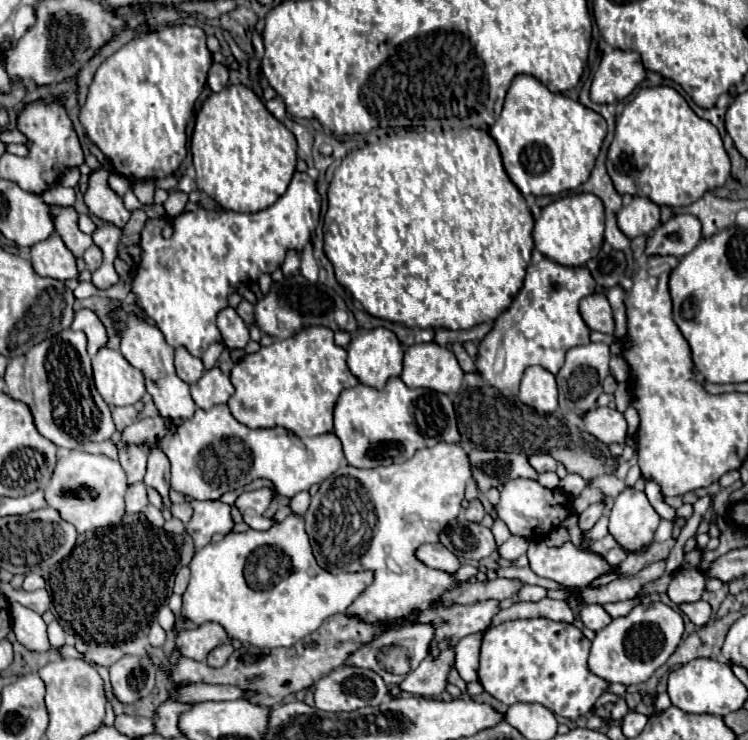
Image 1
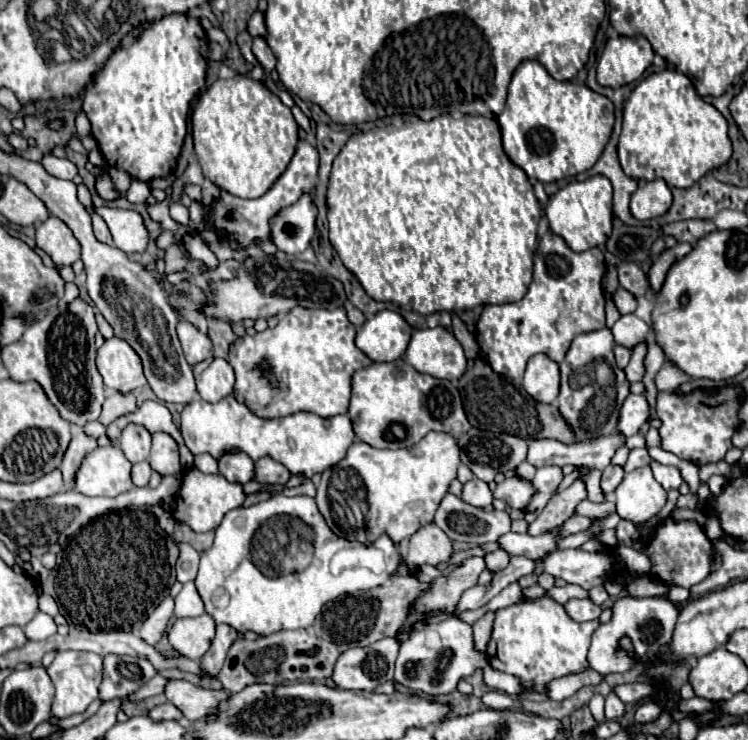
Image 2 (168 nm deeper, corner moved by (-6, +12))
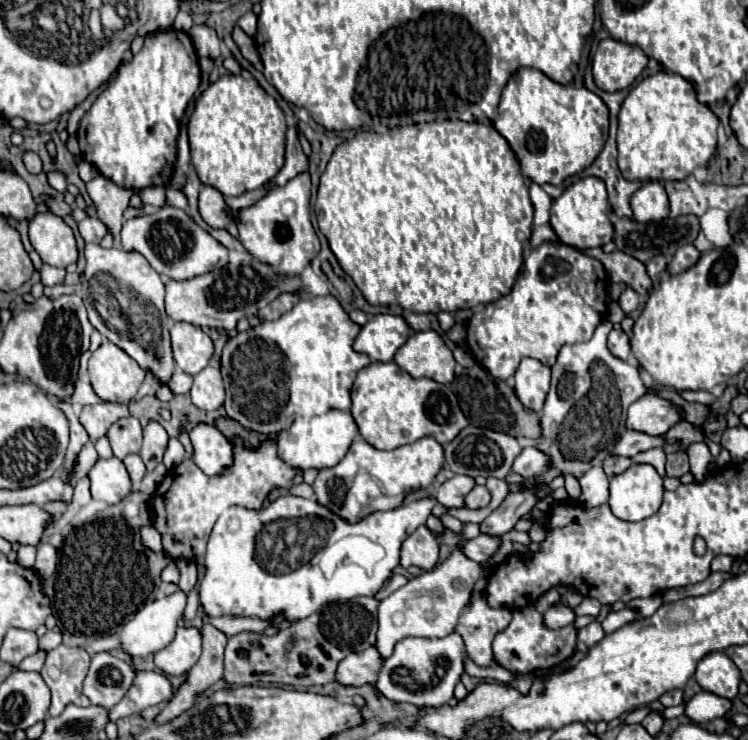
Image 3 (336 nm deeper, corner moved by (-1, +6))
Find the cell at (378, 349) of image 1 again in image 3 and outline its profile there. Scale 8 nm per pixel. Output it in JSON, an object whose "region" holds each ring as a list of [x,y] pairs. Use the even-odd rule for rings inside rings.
{"region":[[[376,314],[362,326],[354,350],[368,354],[372,360],[390,362],[410,334],[412,330],[402,316]]]}

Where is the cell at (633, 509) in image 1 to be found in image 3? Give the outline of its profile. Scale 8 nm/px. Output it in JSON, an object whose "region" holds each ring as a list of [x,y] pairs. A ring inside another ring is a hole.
{"region":[[[632,464],[626,472],[610,478],[610,508],[612,512],[628,522],[638,522],[644,518],[650,518],[658,512],[662,504],[662,476],[656,472],[652,464]]]}

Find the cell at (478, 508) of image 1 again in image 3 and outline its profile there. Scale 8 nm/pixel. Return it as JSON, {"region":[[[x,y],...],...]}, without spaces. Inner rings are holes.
{"region":[[[456,474],[444,484],[438,486],[436,490],[436,500],[446,506],[446,508],[462,508],[464,506],[464,496],[474,488],[474,478]]]}

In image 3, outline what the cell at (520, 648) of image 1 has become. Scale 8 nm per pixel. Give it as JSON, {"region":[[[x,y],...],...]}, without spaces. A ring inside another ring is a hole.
{"region":[[[526,606],[522,610],[512,612],[510,626],[494,638],[492,648],[494,648],[496,662],[512,672],[550,668],[572,656],[572,652],[576,648],[576,628],[564,626],[558,630],[550,630],[550,628],[542,626],[542,614],[534,606]]]}

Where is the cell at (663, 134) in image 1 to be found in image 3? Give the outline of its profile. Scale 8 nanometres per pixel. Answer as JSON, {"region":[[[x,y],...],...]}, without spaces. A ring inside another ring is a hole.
{"region":[[[668,70],[652,74],[622,102],[616,139],[618,168],[626,180],[682,180],[714,156],[718,124],[716,114],[698,102],[692,82]]]}

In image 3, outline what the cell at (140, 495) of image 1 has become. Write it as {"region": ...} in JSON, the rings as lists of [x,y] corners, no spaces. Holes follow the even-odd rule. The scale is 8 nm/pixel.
{"region":[[[128,454],[128,456],[124,458],[124,466],[126,466],[126,470],[128,470],[130,478],[132,478],[134,488],[136,488],[136,486],[140,484],[140,480],[144,478],[144,474],[146,474],[146,468],[144,468],[142,458],[140,458],[138,454]]]}

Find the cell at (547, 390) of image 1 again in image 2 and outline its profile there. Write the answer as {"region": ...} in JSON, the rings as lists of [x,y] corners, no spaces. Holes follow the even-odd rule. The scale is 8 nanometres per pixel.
{"region":[[[535,354],[527,362],[523,388],[539,402],[555,402],[559,396],[559,366],[549,356]]]}

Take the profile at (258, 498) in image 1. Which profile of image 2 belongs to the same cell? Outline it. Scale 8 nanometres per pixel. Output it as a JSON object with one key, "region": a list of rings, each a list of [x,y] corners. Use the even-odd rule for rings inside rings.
{"region":[[[247,454],[223,456],[223,460],[219,460],[219,470],[233,484],[247,484],[255,478],[255,462]]]}

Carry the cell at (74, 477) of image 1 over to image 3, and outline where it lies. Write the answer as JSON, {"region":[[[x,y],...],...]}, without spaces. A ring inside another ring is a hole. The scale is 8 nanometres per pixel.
{"region":[[[100,458],[88,472],[88,478],[92,482],[92,498],[108,504],[118,504],[132,490],[130,476],[118,458]]]}

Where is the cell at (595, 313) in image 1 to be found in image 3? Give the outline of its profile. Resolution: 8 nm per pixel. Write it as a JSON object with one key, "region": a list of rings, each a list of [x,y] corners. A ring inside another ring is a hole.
{"region":[[[626,288],[622,294],[620,294],[620,306],[626,314],[632,314],[638,306],[640,306],[640,296],[632,290],[632,288]]]}

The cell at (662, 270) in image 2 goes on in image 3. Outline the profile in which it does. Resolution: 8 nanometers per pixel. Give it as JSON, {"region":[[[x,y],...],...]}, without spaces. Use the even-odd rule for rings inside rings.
{"region":[[[690,244],[690,246],[682,246],[682,250],[676,250],[672,262],[668,264],[668,272],[670,274],[680,274],[686,272],[688,268],[692,268],[700,258],[700,252]]]}

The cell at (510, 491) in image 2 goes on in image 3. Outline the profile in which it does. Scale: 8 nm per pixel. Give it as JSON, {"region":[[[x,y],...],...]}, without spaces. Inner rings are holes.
{"region":[[[474,486],[464,498],[466,508],[484,508],[488,506],[488,502],[490,502],[490,492],[486,486]]]}

